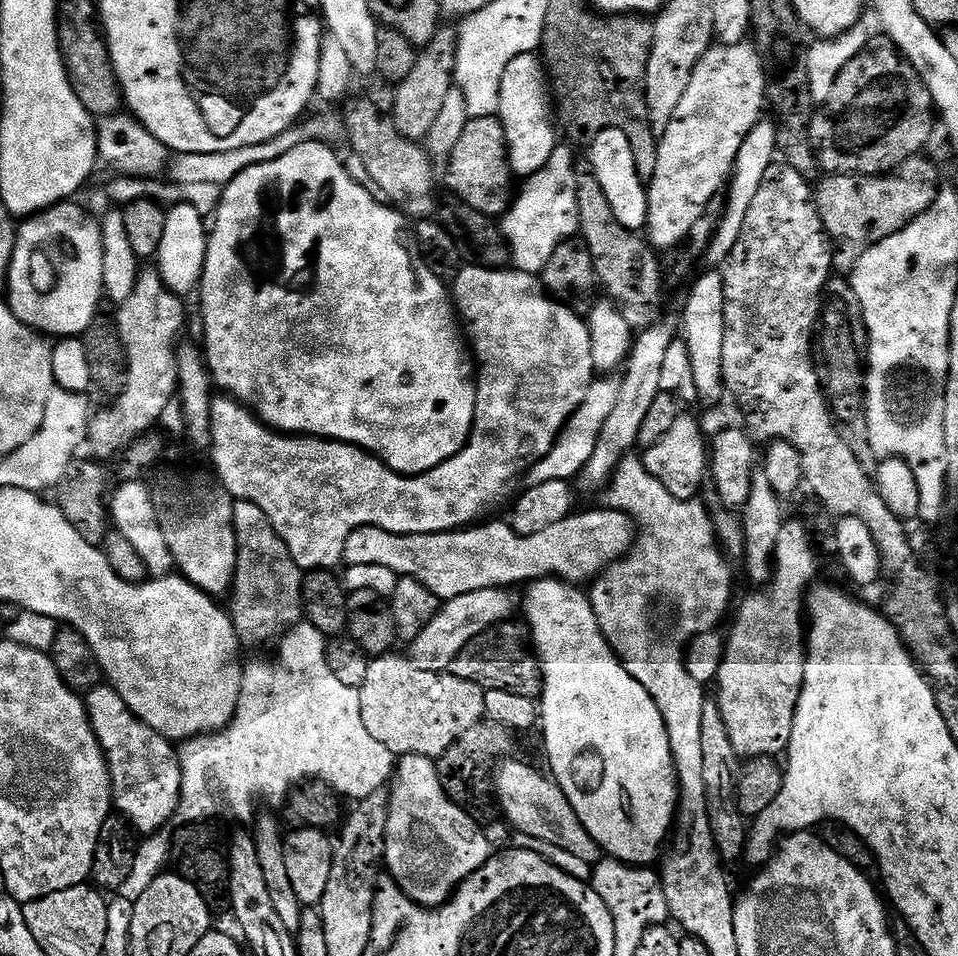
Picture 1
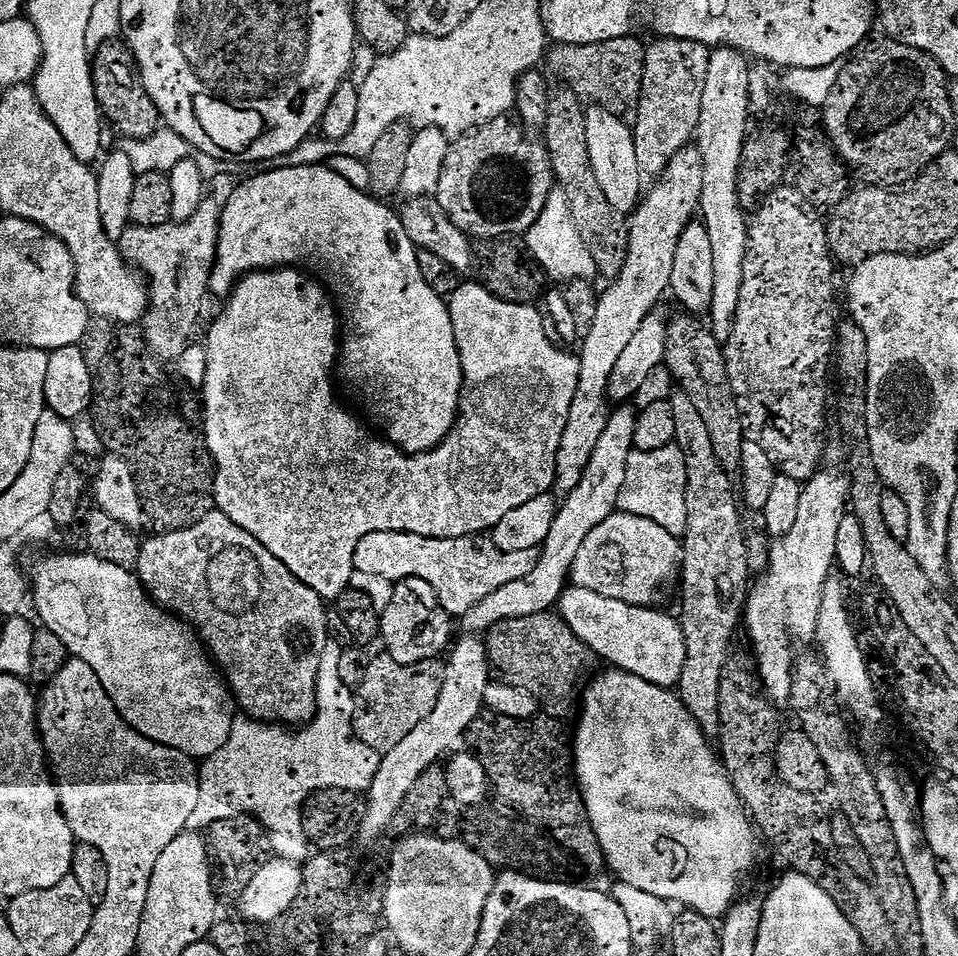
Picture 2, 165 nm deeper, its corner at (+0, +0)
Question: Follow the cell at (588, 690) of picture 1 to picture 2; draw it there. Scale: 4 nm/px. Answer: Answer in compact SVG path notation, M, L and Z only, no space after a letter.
M607 671L599 673L601 683L596 684L596 689L588 699L586 707L588 712L585 712L584 725L580 730L579 739L581 780L589 797L590 807L594 812L592 819L595 819L595 831L604 851L607 867L616 871L617 881L628 883L637 890L645 891L646 894L652 894L656 898L669 901L676 906L683 906L694 912L701 912L703 916L723 918L727 916L728 909L737 903L741 895L739 894L740 879L756 864L757 837L754 835L754 824L744 807L744 801L738 798L731 778L728 777L723 763L718 759L717 749L713 745L712 748L708 745L711 744L709 737L705 736L698 722L692 717L690 710L686 710L686 706L680 701L675 691L654 686L629 672Z

